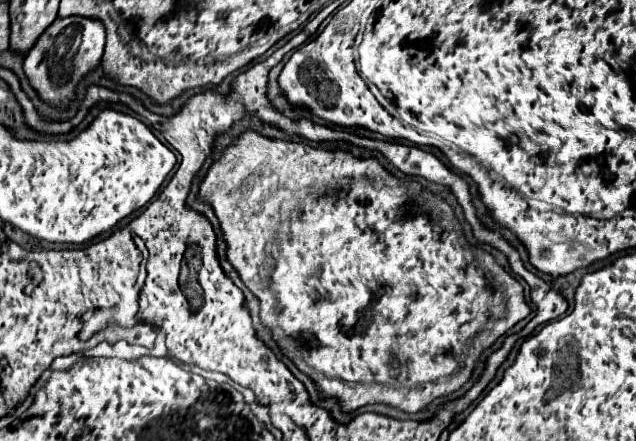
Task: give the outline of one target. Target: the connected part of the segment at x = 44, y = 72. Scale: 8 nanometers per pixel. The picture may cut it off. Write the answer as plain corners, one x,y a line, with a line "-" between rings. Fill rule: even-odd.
56,17
56,21
40,35
40,41
28,51
24,61
24,73
30,79
32,87
40,93
44,101
50,101
54,105
60,105
60,101
68,101
74,97
74,87
86,75
90,69
94,69
100,63
100,57
104,53
104,23
94,17

